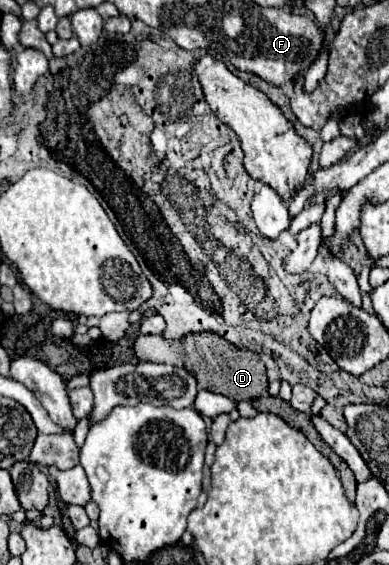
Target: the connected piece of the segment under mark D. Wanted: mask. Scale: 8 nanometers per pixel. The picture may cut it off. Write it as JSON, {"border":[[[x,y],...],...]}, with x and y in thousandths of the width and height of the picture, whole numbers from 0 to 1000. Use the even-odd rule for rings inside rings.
{"border":[[[519,588],[519,591],[483,591],[468,602],[422,602],[416,595],[370,595],[360,591],[344,602],[344,627],[355,637],[380,637],[380,641],[416,641],[416,644],[442,644],[458,651],[478,651],[504,673],[509,683],[571,701],[586,701],[602,712],[622,708],[653,708],[668,701],[689,697],[689,669],[684,669],[684,651],[658,623],[643,619],[612,619],[576,598]]]}

